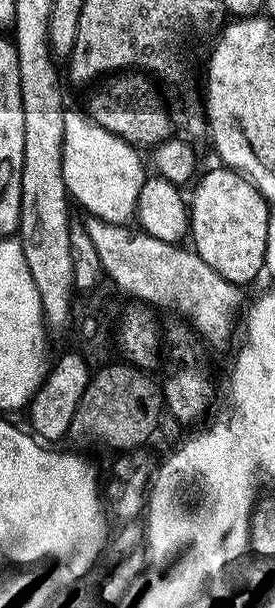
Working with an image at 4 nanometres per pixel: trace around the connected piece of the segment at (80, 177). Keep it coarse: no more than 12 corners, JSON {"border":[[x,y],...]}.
{"border":[[64,112],[62,176],[103,223],[128,224],[147,178],[140,152]]}

